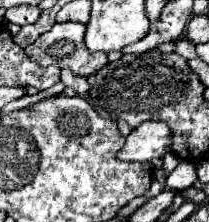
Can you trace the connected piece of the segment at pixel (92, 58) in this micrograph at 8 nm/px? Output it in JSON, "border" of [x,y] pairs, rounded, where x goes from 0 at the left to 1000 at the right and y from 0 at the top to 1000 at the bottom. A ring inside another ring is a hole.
{"border":[[[306,99],[306,108],[258,108],[249,135],[211,144],[201,162],[172,171],[172,189],[153,189],[134,216],[115,216],[115,234],[134,243],[144,270],[163,270],[172,288],[191,288],[201,306],[230,297],[278,297],[278,306],[335,306],[354,333],[373,342],[431,342],[450,324],[469,324],[488,297],[517,288],[517,261],[498,234],[459,234],[431,243],[402,207],[402,108],[373,99]]]}

